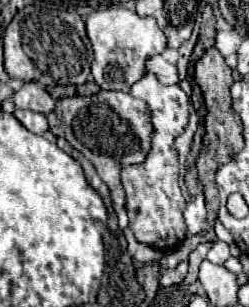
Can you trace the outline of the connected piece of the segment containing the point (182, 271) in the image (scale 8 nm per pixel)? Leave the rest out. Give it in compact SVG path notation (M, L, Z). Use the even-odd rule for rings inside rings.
M184 261L184 263L180 263L176 269L172 269L172 271L162 271L162 275L160 275L160 285L162 287L170 287L170 285L178 285L178 283L182 283L184 281L184 277L186 277L186 271L188 271L188 261Z

